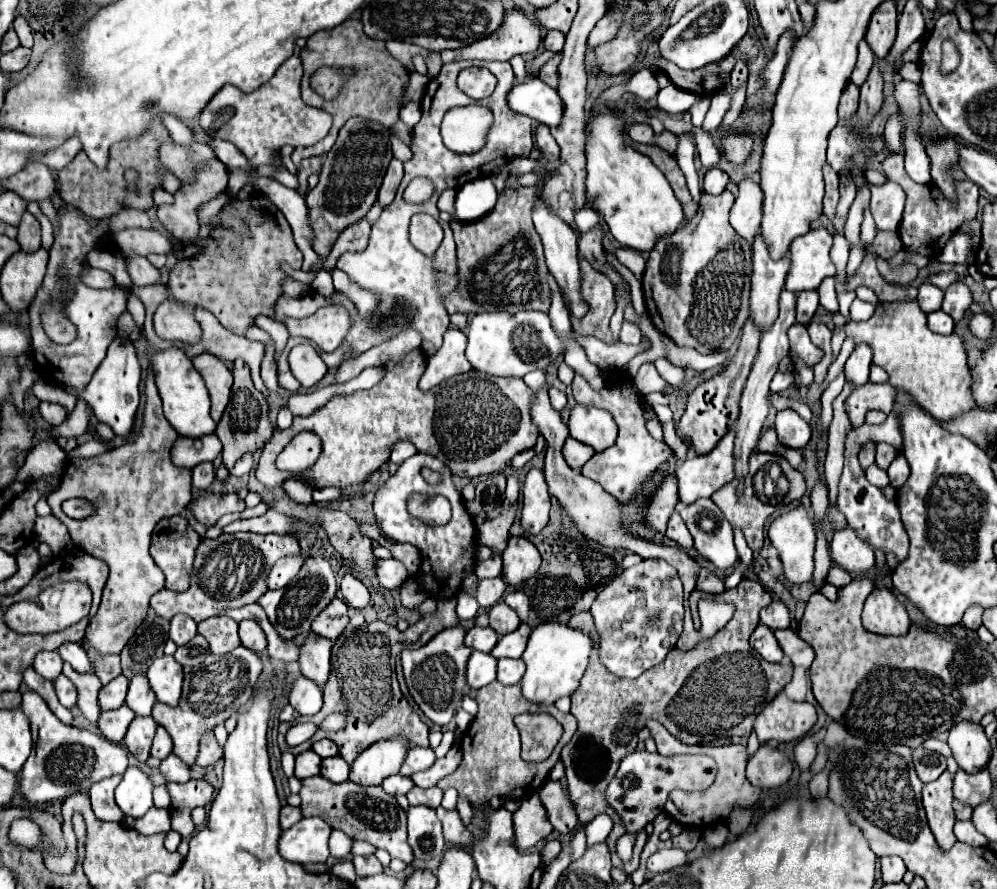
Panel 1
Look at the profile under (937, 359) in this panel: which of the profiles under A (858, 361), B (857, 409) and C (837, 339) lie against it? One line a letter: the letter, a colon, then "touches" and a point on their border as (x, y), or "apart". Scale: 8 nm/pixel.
A: touches (869, 348)
B: touches (893, 386)
C: touches (844, 332)

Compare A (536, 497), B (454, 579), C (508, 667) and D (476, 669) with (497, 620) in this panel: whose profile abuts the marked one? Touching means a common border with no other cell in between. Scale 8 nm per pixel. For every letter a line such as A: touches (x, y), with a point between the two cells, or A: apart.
A: apart
B: apart
C: apart
D: apart

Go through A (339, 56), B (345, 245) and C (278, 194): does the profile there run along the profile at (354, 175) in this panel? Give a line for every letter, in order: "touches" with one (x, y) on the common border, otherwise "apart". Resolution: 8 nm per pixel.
A: touches (369, 120)
B: touches (339, 235)
C: touches (311, 226)

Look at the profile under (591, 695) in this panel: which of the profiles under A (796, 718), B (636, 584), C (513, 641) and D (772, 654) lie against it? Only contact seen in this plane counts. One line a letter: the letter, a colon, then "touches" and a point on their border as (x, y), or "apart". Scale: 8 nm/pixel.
A: touches (763, 707)
B: touches (627, 677)
C: apart
D: touches (758, 652)

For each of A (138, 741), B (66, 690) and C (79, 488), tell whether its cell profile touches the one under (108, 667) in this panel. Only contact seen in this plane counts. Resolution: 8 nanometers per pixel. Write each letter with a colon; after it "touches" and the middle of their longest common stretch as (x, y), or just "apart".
A: apart
B: apart
C: touches (107, 654)

